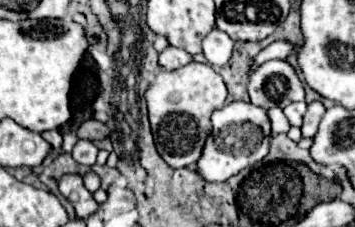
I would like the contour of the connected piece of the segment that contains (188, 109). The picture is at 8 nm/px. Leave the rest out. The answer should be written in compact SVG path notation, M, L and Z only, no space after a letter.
M189 62L177 70L159 68L155 82L145 90L145 100L157 152L171 168L185 168L201 158L201 148L213 130L209 118L225 104L225 98L225 82L209 64Z

